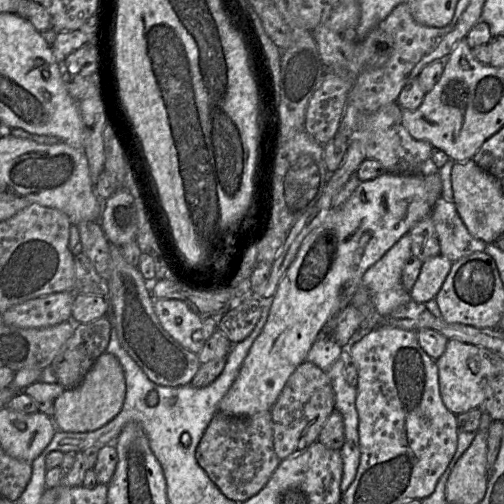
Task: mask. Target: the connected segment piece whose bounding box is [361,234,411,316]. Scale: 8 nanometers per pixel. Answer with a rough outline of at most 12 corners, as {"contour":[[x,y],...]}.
{"contour":[[403,235],[361,278],[381,316],[407,304]]}

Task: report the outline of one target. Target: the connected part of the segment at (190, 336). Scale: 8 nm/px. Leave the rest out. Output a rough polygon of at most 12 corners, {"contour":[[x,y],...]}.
{"contour":[[155,299],[162,328],[196,355],[217,330],[181,300]]}

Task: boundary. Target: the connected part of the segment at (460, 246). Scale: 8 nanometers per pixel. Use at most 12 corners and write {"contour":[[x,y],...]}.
{"contour":[[439,198],[431,219],[450,262],[485,251],[454,203]]}

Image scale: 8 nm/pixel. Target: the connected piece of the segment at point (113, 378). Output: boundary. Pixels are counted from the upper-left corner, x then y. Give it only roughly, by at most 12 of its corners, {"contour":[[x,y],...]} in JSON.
{"contour":[[106,351],[54,401],[64,432],[94,431],[120,411],[123,368]]}

